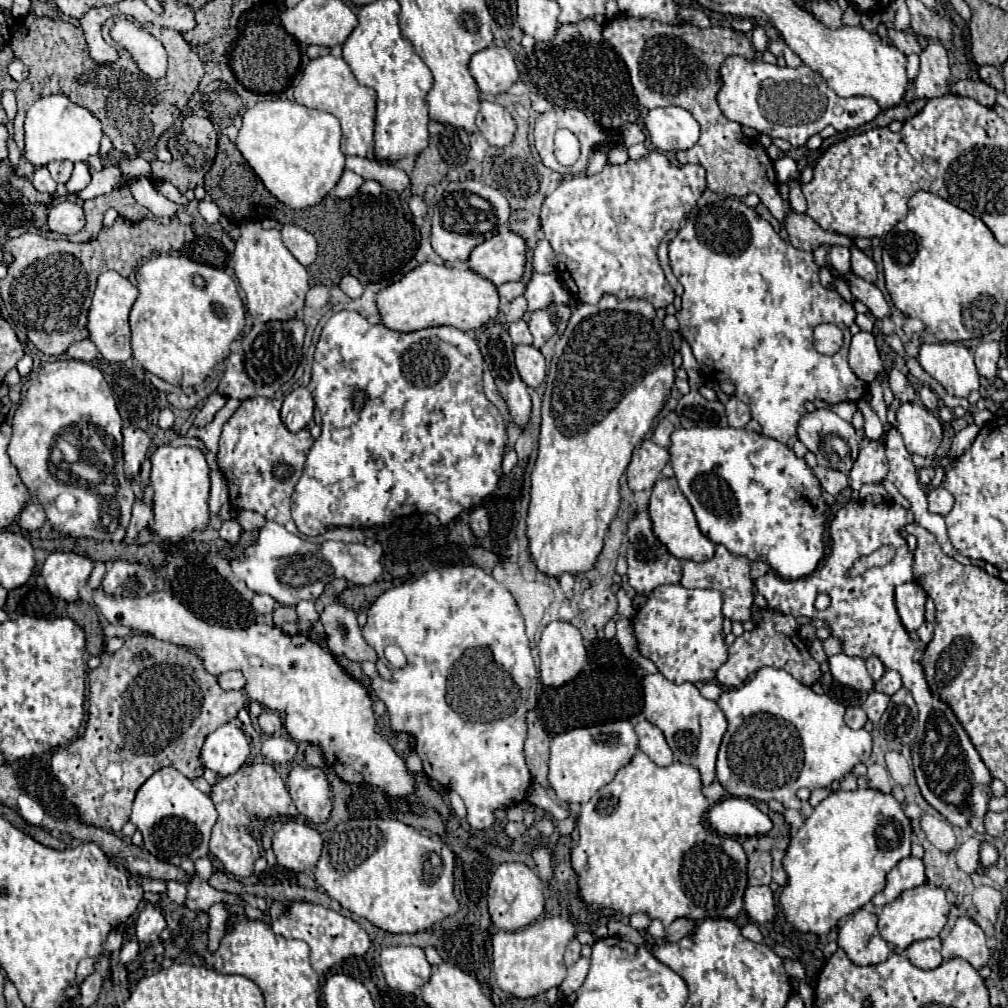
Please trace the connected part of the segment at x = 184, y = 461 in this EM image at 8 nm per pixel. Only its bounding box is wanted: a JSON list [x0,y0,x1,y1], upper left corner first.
[150,445,208,543]

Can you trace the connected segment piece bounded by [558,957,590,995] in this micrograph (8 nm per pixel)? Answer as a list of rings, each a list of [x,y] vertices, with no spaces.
[[[580,957],[572,967],[568,967],[568,977],[558,987],[558,991],[562,995],[570,995],[572,991],[576,991],[584,983],[584,979],[588,975],[588,969],[590,969],[590,959],[588,957]]]

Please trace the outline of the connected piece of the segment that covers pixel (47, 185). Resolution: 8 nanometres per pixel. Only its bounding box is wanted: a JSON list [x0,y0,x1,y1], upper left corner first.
[32,167,56,195]

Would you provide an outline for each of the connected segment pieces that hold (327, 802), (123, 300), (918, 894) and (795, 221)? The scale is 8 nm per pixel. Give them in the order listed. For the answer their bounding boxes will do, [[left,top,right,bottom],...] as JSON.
[[286,763,332,825],[86,271,138,363],[878,883,950,949],[786,213,852,251]]

